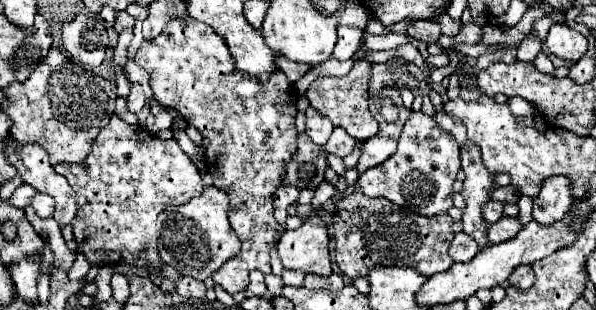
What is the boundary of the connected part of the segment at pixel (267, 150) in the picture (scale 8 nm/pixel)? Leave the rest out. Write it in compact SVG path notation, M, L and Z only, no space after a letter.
M193 18L171 20L157 38L143 40L135 62L151 72L155 98L163 106L175 108L209 140L205 148L207 172L213 184L229 196L229 222L243 242L241 252L213 274L213 282L229 294L245 292L251 270L271 272L269 254L279 234L279 224L273 218L273 194L281 186L285 164L297 152L295 86L283 72L275 72L267 84L257 84L237 72L225 40Z

